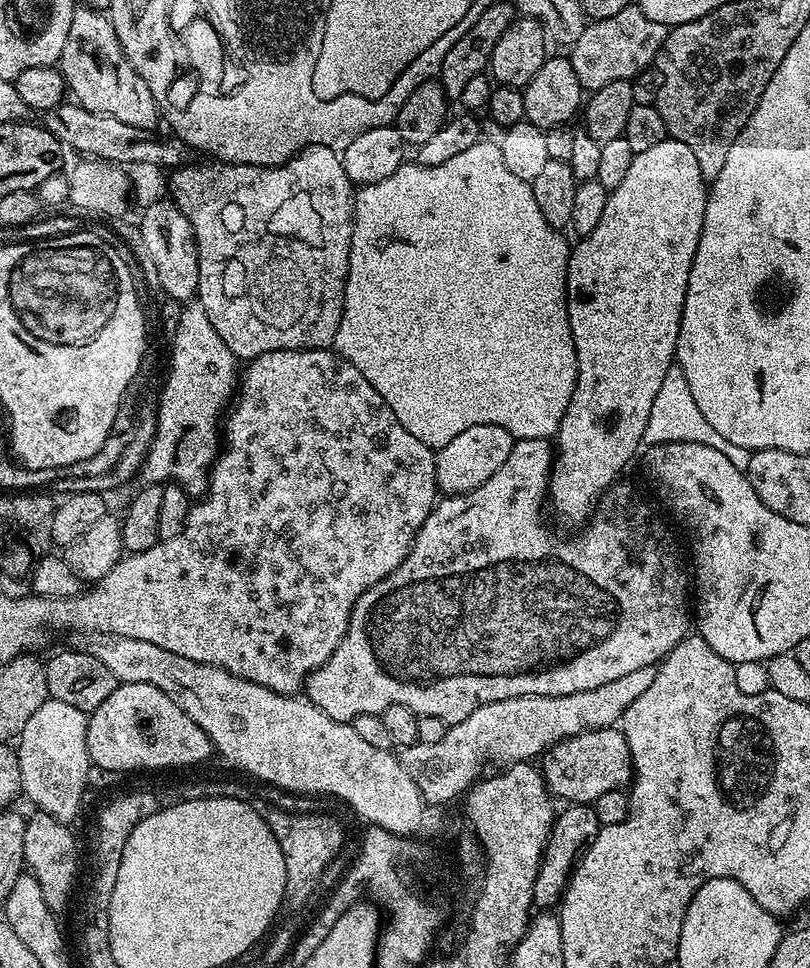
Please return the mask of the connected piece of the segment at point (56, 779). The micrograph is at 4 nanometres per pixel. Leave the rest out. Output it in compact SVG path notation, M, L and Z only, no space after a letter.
M46 699L42 706L34 711L30 720L18 737L20 769L23 795L39 811L50 814L65 822L80 812L80 803L84 800L84 787L88 784L88 747L86 746L86 730L88 716L82 710L74 710L66 702Z

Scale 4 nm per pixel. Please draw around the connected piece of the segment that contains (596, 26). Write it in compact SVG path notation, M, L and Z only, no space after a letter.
M635 6L618 10L614 18L585 23L582 38L578 38L578 42L570 46L570 59L574 66L574 74L578 74L581 89L595 90L606 86L606 82L632 80L639 72L651 69L666 37L666 25L654 22Z

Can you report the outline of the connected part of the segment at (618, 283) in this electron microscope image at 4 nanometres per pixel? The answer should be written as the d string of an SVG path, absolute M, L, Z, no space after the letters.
M671 138L658 142L658 146L650 150L637 152L634 162L630 162L630 171L626 179L608 193L606 211L602 214L602 222L594 226L589 236L577 239L568 253L568 317L570 318L570 334L574 338L576 351L576 385L570 398L570 406L560 423L560 431L554 437L555 452L552 461L552 479L548 482L548 500L550 508L557 512L568 524L583 526L592 519L596 505L604 491L621 479L620 471L632 460L632 455L644 444L643 431L646 430L650 418L651 404L658 396L662 380L674 367L676 359L676 343L682 322L682 306L686 302L686 286L690 282L690 266L694 254L698 250L698 238L702 234L702 222L706 214L709 185L702 178L702 170L698 170L698 161L690 146Z

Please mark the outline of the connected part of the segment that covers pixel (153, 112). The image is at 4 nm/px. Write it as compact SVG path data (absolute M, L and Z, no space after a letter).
M86 4L77 5L58 67L69 93L74 94L73 99L83 108L100 115L110 115L120 122L149 132L155 129L157 120L160 120L156 100L145 79L125 58L111 17L103 11Z

